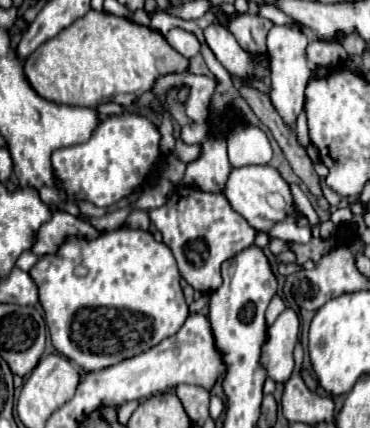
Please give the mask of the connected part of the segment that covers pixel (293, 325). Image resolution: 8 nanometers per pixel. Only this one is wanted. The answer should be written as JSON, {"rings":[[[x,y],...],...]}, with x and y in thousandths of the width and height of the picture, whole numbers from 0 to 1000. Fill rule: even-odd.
{"rings":[[[776,720],[743,757],[727,762],[722,808],[711,808],[711,850],[722,855],[722,874],[754,897],[770,897],[792,874],[792,813],[803,794],[808,743],[786,720]]]}

